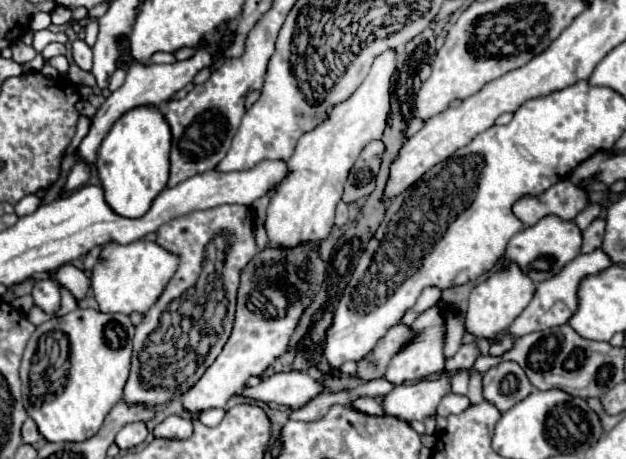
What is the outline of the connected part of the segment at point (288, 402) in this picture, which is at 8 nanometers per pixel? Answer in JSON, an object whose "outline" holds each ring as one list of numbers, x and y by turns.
{"outline":[[291,370,285,374,273,374,267,380,261,380,253,388,243,388,243,394,261,400,261,402,277,402,289,408,301,408,317,398,323,390,323,384,309,374]]}

